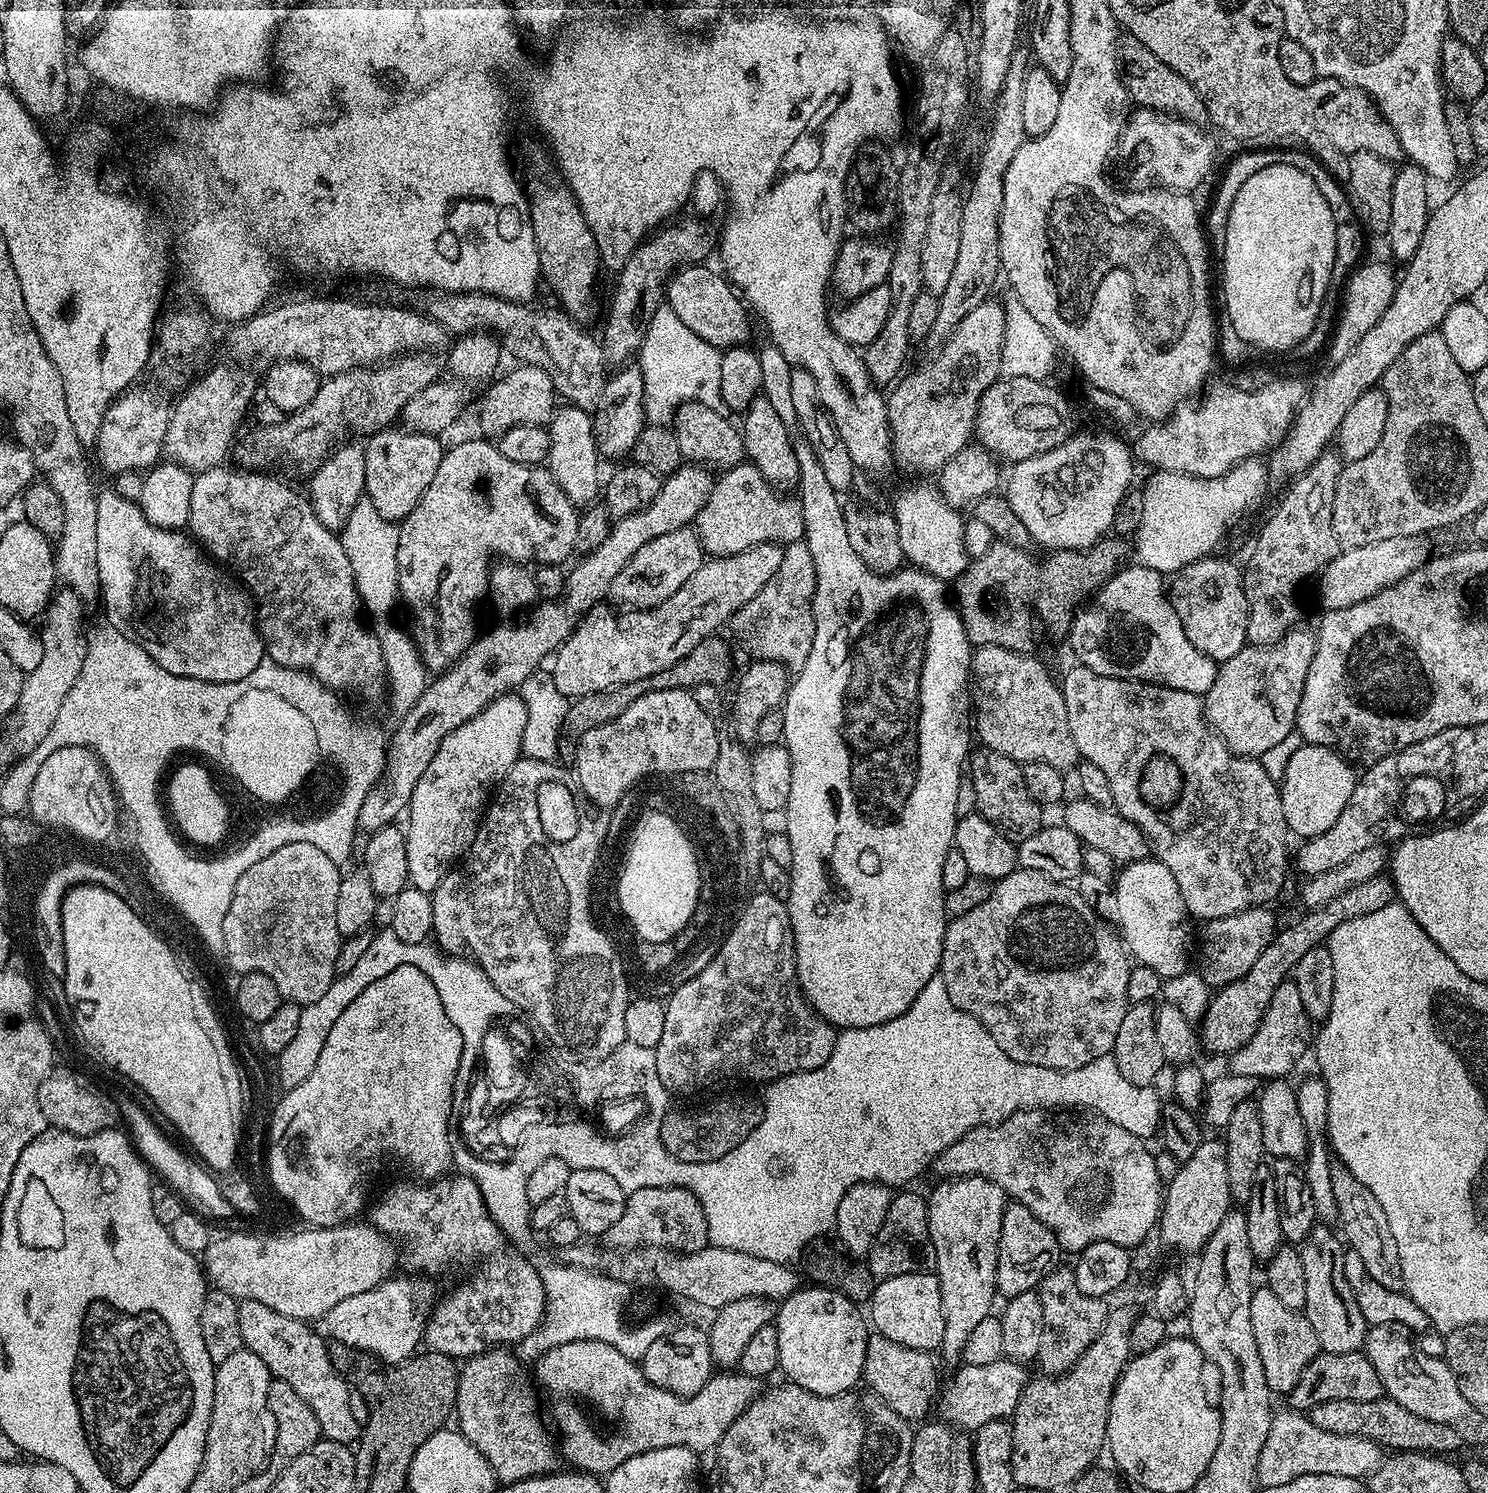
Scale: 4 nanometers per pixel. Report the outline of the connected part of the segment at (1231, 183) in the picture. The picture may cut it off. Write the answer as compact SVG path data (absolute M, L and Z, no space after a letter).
M1244 150L1241 156L1236 156L1228 164L1228 169L1224 172L1224 177L1220 180L1220 185L1216 188L1216 197L1212 200L1208 212L1206 208L1206 236L1209 241L1223 242L1226 238L1226 222L1230 218L1230 206L1234 206L1234 197L1238 195L1238 190L1242 190L1242 182L1246 182L1246 178L1250 178L1250 174L1258 174L1258 170L1262 170L1266 166L1274 166L1275 164L1289 164L1298 170L1302 170L1302 174L1310 174L1310 178L1314 178L1314 186L1318 186L1318 191L1322 194L1322 198L1326 198L1328 205L1333 210L1347 209L1349 207L1347 191L1315 160L1312 156L1300 152L1304 150Z

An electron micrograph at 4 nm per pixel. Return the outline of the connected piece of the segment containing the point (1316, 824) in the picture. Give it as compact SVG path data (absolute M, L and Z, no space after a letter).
M1301 743L1299 747L1289 754L1288 761L1284 764L1284 780L1279 781L1280 797L1282 798L1282 814L1288 823L1289 833L1293 837L1307 838L1326 834L1326 830L1330 830L1330 826L1338 822L1338 814L1346 810L1346 802L1350 802L1350 794L1354 794L1358 772L1355 772L1357 769L1339 752L1331 752L1329 748L1323 748L1317 744Z

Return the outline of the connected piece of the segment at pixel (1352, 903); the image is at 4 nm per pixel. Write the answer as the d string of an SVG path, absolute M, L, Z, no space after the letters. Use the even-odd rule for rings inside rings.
M1381 874L1370 878L1370 882L1350 886L1346 894L1338 894L1338 898L1332 898L1320 908L1305 911L1305 916L1293 928L1281 927L1242 978L1211 993L1208 1008L1198 1024L1198 1040L1203 1051L1205 1048L1208 1052L1231 1054L1250 1042L1254 1030L1258 1030L1264 1021L1266 1010L1274 998L1274 990L1278 990L1278 986L1289 979L1298 958L1302 958L1306 950L1321 947L1330 933L1342 926L1342 922L1350 922L1350 918L1362 918L1362 914L1374 914L1374 910L1382 910L1382 906L1392 904L1393 900L1394 885L1387 875Z

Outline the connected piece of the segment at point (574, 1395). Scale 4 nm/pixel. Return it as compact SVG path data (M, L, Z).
M597 1340L566 1342L557 1348L547 1349L543 1354L545 1356L536 1364L536 1372L552 1399L559 1451L565 1461L573 1463L571 1465L575 1469L592 1474L613 1472L622 1466L622 1462L626 1462L626 1458L646 1454L646 1450L662 1450L662 1446L682 1446L697 1454L703 1454L707 1448L708 1451L715 1449L722 1434L730 1430L730 1426L748 1409L758 1392L757 1381L735 1371L724 1370L713 1375L706 1386L698 1390L698 1394L679 1396L654 1386L637 1361L624 1357L622 1350Z

